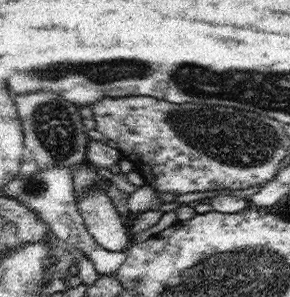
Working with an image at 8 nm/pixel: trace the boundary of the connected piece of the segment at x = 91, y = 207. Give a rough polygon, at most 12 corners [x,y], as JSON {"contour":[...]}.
{"contour":[[105,188],[86,190],[77,203],[86,229],[111,252],[130,245]]}

